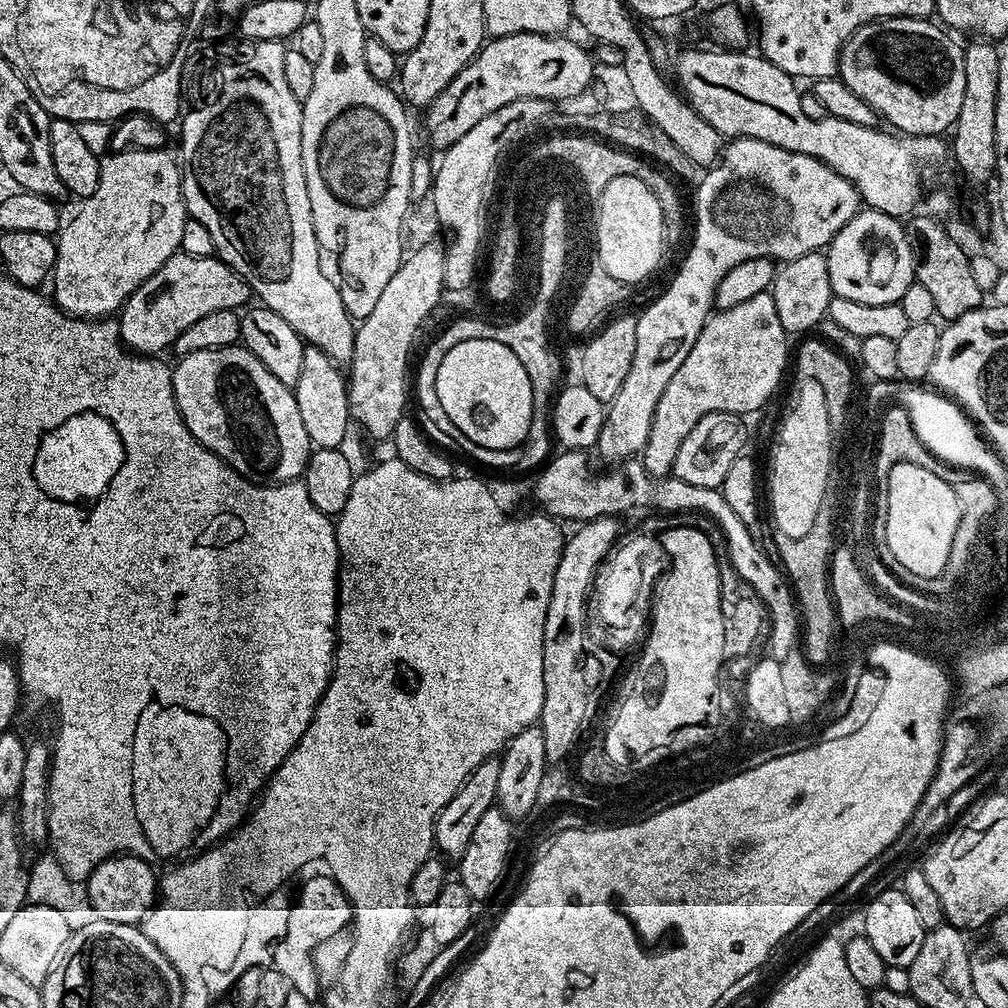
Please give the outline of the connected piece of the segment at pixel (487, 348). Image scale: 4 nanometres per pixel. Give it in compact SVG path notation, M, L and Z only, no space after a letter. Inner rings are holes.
M458 342L458 346L442 358L442 366L438 366L436 393L457 433L464 440L474 442L477 449L507 452L509 448L520 448L527 440L532 421L530 378L520 359L502 346L502 342Z

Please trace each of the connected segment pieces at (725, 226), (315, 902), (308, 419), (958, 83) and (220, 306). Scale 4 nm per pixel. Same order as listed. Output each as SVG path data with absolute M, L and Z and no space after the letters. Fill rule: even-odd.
M754 138L733 139L723 149L719 161L703 175L704 181L696 188L696 237L692 240L692 249L681 262L668 289L644 313L636 316L636 341L630 374L626 374L622 390L618 390L618 394L607 401L606 422L595 447L595 451L600 452L604 460L628 462L643 453L646 438L650 438L654 410L658 406L658 400L662 398L662 390L666 390L678 366L686 362L686 354L690 354L698 334L704 329L704 323L713 311L716 288L727 272L734 270L738 262L746 262L759 256L765 256L773 262L787 262L827 249L834 234L841 232L862 208L862 201L853 184L842 178L842 174L830 170L830 166L826 166L818 158L782 150L782 146L774 146L770 142Z
M314 880L308 884L303 897L300 899L295 913L291 916L290 925L284 928L282 941L278 942L272 952L271 963L275 970L285 976L287 985L292 990L295 989L306 1000L316 999L317 1001L322 992L318 978L320 972L316 966L310 963L308 950L314 948L316 942L330 936L344 924L344 920L348 918L348 908L346 908L346 902L344 902L342 894L338 892L338 888L334 884L330 884L328 880Z
M305 347L302 358L302 374L294 386L298 414L302 414L302 426L316 448L340 448L348 436L350 409L348 406L348 386L345 373L322 350Z
M889 16L887 20L872 20L868 24L863 24L850 38L844 43L844 49L840 51L840 63L838 65L838 79L858 98L862 98L862 102L866 102L866 106L870 106L876 111L877 117L881 121L884 120L897 133L906 136L940 136L947 133L949 129L955 125L958 118L958 110L962 110L962 93L966 91L966 74L962 70L962 62L964 61L964 48L956 45L951 40L953 37L939 23L933 22L928 18L917 18L915 16Z
M215 255L171 256L153 276L146 278L146 282L138 286L138 290L134 290L134 294L130 294L130 298L120 309L118 323L121 341L125 348L137 354L160 354L163 348L171 349L178 337L200 318L214 315L216 311L243 309L249 303L248 296L250 300L250 289L243 276Z

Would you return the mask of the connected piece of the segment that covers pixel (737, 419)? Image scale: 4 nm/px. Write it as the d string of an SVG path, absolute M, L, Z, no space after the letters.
M711 412L706 414L682 438L682 446L678 446L678 454L674 458L671 475L678 477L682 482L690 482L690 486L706 486L720 488L723 485L730 465L734 458L738 458L744 451L744 443L748 440L748 428L744 425L745 417L734 412Z

